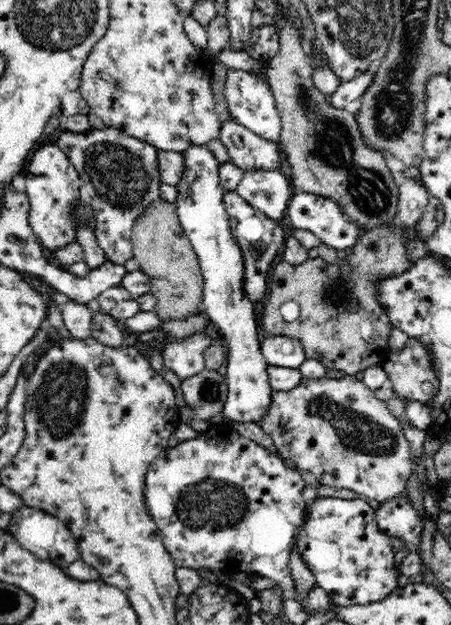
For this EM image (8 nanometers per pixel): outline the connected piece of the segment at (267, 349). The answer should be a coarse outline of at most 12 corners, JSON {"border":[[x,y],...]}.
{"border":[[260,339],[268,366],[297,369],[307,360],[300,340]]}

